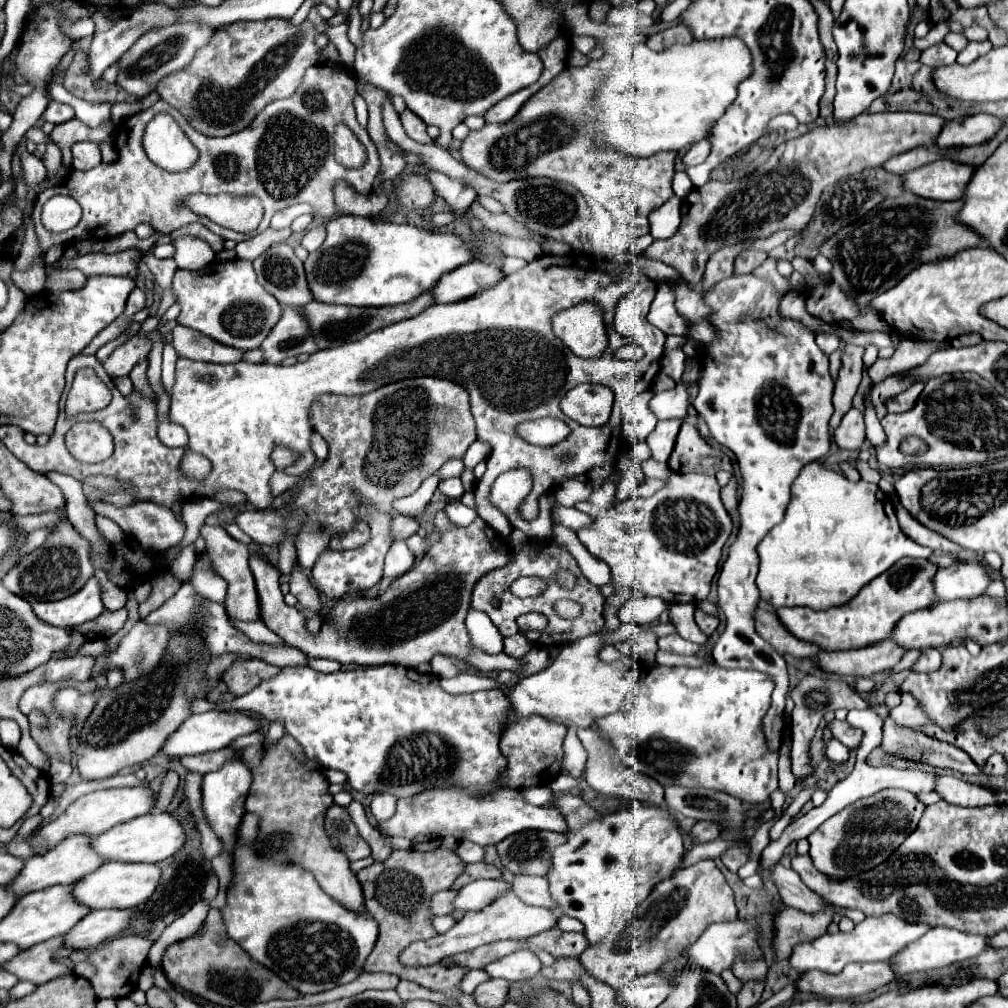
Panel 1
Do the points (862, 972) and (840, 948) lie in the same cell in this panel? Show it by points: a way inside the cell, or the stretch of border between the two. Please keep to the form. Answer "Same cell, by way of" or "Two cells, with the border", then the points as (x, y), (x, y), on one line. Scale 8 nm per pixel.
Two cells, with the border (802, 973), (816, 969), (828, 974), (839, 974), (851, 963), (887, 961)

